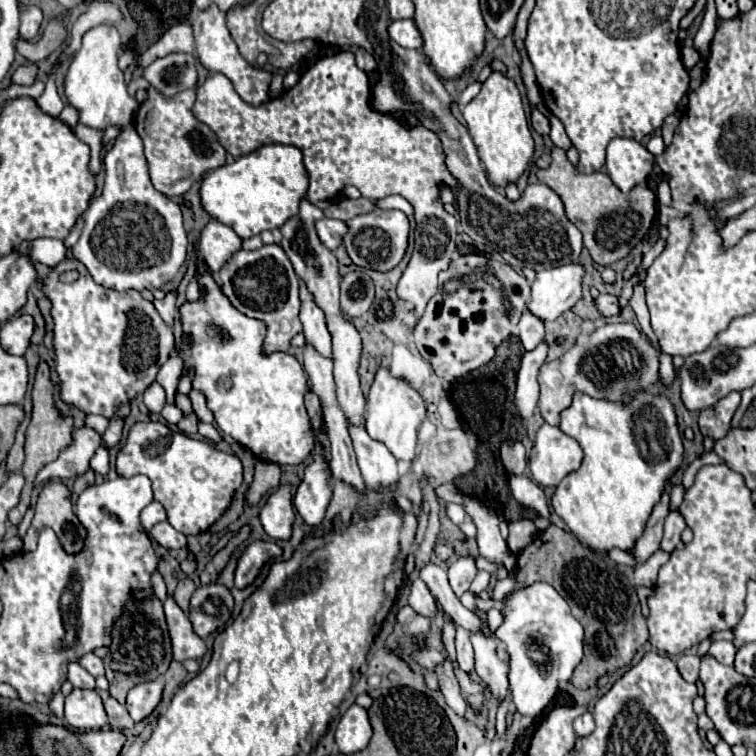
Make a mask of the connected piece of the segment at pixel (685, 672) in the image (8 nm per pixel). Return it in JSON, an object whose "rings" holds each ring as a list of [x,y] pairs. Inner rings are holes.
{"rings":[[[680,656],[676,660],[676,666],[678,666],[678,670],[686,682],[698,680],[698,664],[700,664],[698,656]]]}

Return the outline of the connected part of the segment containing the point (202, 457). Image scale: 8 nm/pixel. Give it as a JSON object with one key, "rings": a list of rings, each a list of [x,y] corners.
{"rings":[[[138,422],[130,428],[126,446],[116,458],[116,472],[126,478],[146,474],[152,480],[154,500],[166,508],[168,522],[186,536],[206,532],[230,508],[234,492],[242,484],[242,462],[238,456],[218,450],[208,440],[174,432],[160,422]]]}

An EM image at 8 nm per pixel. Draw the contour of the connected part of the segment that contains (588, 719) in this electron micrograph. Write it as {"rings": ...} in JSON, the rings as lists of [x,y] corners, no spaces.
{"rings":[[[584,712],[580,718],[576,718],[574,722],[574,730],[578,736],[588,736],[594,732],[594,718],[590,712]]]}

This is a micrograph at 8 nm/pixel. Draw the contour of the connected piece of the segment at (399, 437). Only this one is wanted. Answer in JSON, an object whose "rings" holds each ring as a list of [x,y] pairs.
{"rings":[[[380,368],[366,398],[366,430],[372,440],[382,442],[396,460],[414,462],[418,456],[418,428],[426,416],[422,396],[404,380],[394,378],[388,368]]]}

